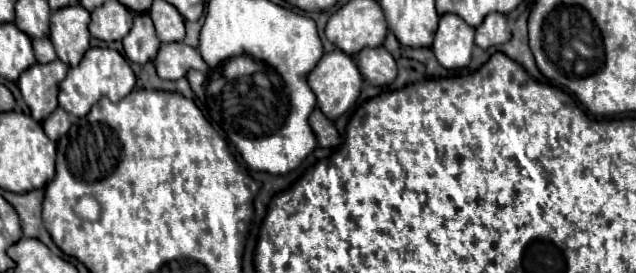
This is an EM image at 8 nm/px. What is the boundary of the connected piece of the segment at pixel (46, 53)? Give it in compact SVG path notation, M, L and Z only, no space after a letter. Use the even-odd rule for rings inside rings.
M48 37L34 39L32 41L32 47L34 47L34 55L36 55L36 61L38 63L52 63L56 59L54 47L52 47L52 43L50 43Z

